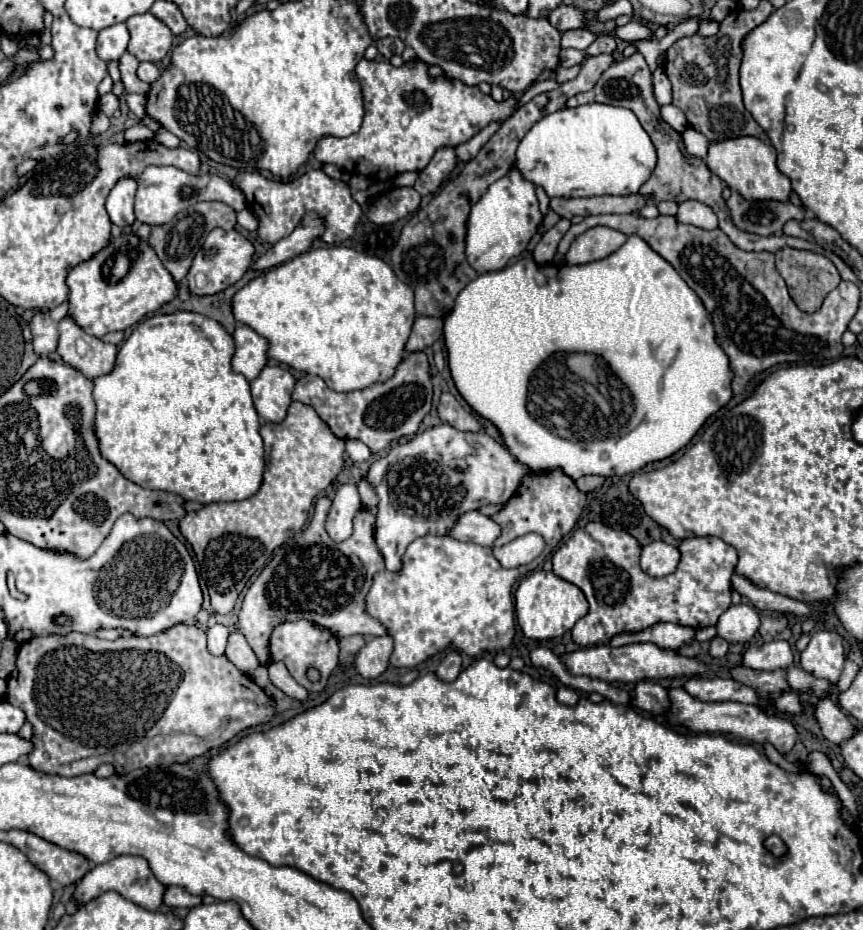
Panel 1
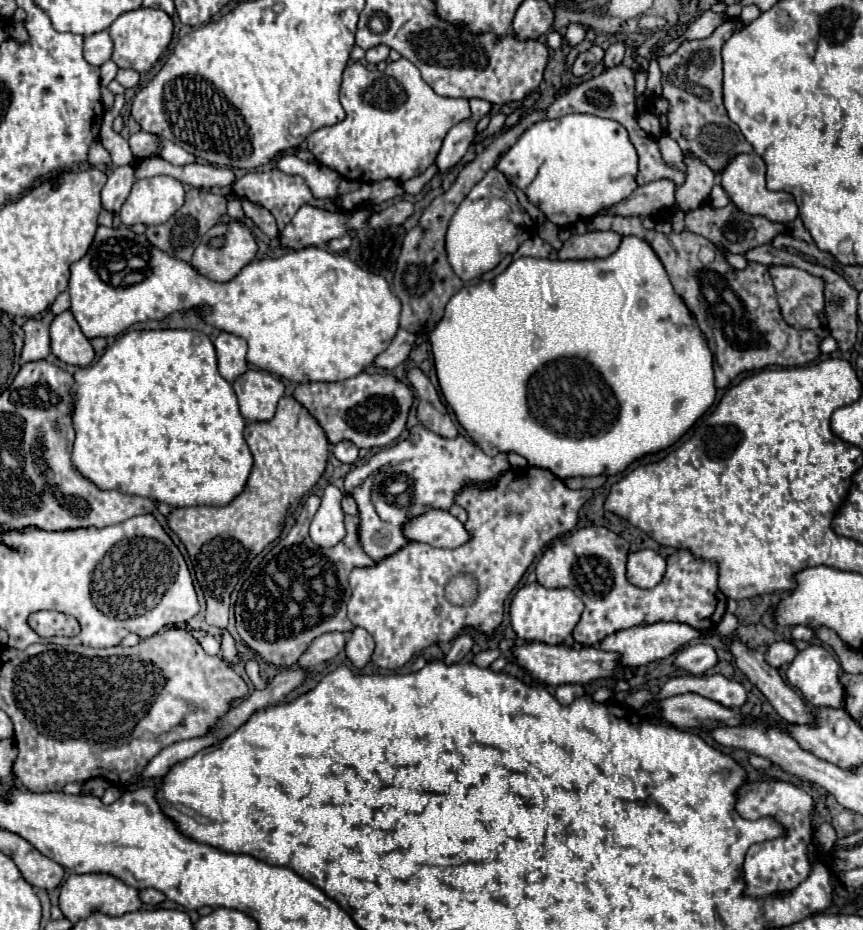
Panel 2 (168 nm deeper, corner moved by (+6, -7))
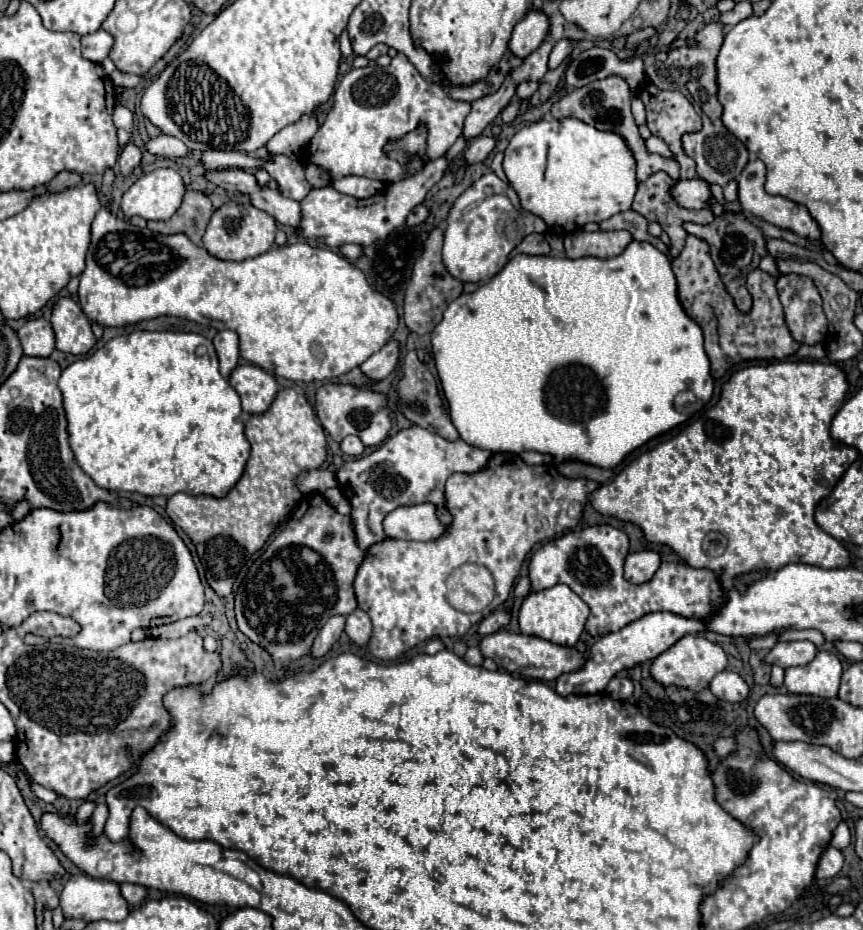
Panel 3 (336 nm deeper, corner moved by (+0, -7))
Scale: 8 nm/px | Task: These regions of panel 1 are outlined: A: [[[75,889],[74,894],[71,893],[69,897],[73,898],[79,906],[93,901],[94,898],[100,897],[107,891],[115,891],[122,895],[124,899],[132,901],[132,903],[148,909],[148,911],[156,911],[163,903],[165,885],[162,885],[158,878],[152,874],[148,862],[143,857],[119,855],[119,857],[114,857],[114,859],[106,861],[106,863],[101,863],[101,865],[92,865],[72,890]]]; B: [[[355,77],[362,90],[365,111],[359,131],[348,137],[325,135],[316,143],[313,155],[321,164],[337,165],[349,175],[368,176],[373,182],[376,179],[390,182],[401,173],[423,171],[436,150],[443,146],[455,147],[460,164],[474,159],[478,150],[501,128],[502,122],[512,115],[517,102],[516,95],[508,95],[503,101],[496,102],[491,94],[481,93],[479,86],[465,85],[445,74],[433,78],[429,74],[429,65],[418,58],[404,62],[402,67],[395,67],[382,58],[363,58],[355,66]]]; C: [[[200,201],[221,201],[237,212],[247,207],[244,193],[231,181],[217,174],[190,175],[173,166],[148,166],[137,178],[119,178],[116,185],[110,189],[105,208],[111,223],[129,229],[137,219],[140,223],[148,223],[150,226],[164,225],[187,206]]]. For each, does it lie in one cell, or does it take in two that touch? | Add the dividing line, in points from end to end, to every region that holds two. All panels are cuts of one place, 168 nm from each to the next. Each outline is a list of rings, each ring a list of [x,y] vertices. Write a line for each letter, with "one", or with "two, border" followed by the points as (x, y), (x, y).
A: one
B: two, border (501, 122), (499, 120), (491, 120), (455, 147)
C: two, border (137, 178), (133, 205), (136, 219)

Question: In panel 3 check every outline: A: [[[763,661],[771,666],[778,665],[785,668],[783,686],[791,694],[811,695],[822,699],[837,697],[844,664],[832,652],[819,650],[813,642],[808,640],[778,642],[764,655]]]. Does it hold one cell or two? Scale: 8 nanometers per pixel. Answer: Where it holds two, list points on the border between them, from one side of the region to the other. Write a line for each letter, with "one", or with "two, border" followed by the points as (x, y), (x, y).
A: two, border (819, 650), (808, 663), (785, 668)

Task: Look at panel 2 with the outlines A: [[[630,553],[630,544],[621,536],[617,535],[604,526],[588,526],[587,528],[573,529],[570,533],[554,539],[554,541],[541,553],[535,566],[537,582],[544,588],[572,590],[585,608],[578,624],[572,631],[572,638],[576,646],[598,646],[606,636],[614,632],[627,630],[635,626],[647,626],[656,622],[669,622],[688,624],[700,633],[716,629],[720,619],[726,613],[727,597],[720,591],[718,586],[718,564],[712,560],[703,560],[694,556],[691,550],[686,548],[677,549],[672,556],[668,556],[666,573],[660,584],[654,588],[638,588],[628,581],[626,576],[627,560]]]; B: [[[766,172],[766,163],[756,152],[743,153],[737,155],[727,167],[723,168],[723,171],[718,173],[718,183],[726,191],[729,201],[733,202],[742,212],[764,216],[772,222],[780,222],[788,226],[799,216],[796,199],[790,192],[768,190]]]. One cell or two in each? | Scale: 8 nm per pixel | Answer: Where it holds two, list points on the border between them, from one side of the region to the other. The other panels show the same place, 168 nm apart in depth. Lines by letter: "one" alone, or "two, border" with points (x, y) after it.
A: one
B: one

